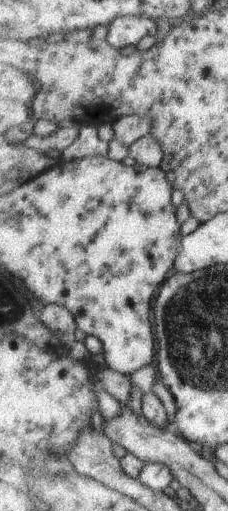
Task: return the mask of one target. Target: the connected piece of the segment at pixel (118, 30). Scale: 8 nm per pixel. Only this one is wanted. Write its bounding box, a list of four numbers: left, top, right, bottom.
[106,16,157,48]

